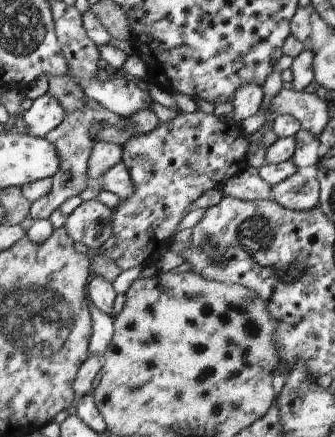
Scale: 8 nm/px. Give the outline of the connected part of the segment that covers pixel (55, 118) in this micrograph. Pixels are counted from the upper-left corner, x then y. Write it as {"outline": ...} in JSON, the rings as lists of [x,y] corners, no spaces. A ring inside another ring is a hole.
{"outline":[[[44,93],[33,101],[22,119],[34,137],[44,137],[50,130],[57,128],[66,117],[66,112],[55,97]]]}

